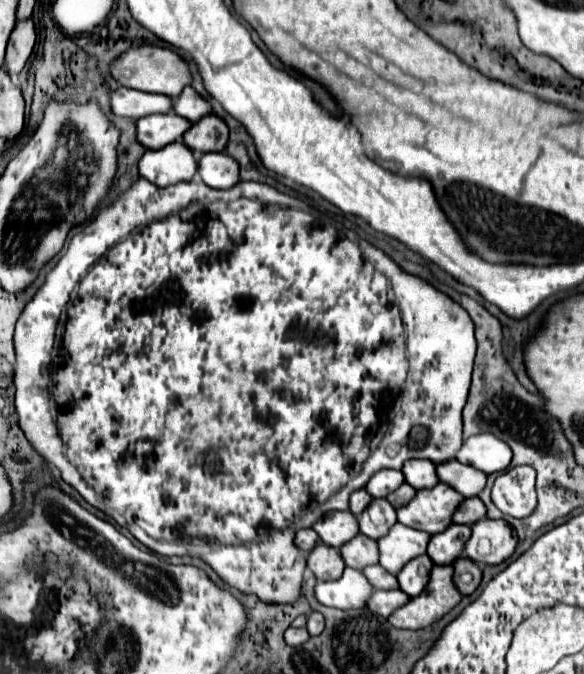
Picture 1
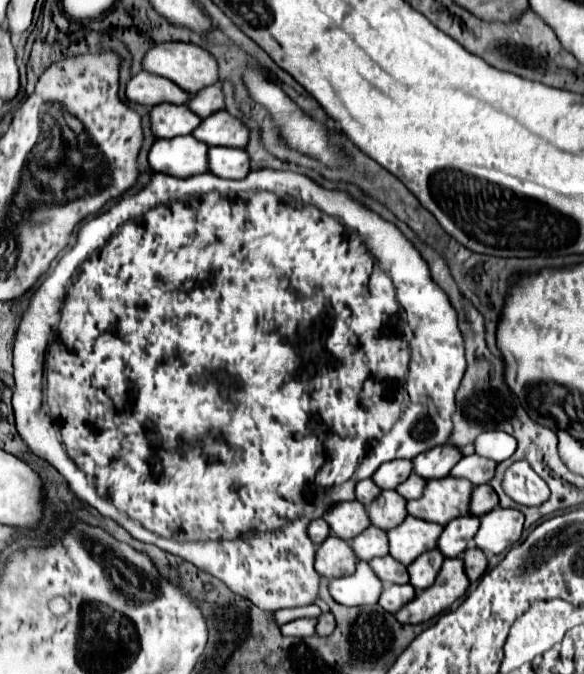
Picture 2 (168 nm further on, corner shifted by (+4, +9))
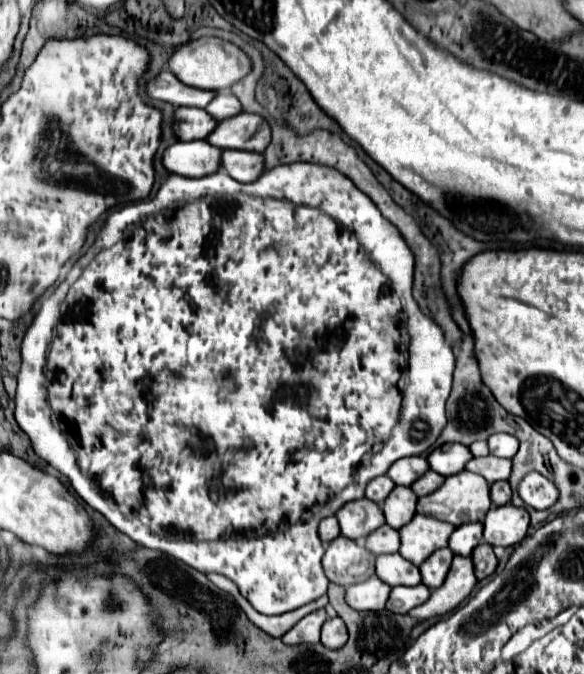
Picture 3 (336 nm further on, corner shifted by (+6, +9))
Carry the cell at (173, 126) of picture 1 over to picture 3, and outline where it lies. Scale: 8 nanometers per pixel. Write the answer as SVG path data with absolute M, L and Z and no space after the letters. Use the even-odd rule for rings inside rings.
M179 107L175 109L171 129L177 139L181 141L195 141L195 139L205 139L217 121L205 113L205 109L197 107Z

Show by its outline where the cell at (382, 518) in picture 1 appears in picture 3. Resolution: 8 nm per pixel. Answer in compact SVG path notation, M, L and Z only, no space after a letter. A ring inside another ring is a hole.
M395 487L381 505L387 525L391 525L393 529L407 525L415 515L415 503L417 495L409 487Z

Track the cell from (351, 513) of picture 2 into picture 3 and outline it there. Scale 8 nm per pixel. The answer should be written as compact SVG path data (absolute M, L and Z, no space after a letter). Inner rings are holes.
M369 499L349 501L345 507L341 507L341 511L335 513L335 517L339 521L341 535L355 541L367 537L371 531L385 523L381 507Z

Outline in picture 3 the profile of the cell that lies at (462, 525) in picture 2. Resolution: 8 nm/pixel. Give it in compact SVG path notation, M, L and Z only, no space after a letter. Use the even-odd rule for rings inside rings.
M465 523L461 527L457 527L453 531L453 535L449 537L449 549L453 551L453 555L463 555L469 557L471 551L481 543L483 539L483 525L477 523Z

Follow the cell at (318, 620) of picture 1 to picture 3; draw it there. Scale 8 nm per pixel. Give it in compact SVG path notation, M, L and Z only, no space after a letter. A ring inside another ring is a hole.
M335 617L335 619L327 619L323 623L323 629L321 629L321 643L329 649L339 649L345 645L347 641L347 627L343 623L343 619Z

